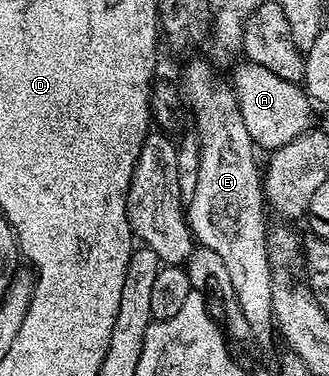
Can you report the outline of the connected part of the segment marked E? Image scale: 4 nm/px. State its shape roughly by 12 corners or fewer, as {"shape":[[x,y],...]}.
{"shape":[[184,66],[201,163],[188,226],[274,338],[261,163],[233,87]]}

